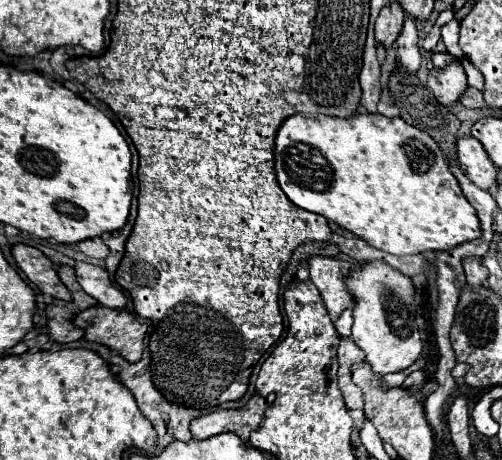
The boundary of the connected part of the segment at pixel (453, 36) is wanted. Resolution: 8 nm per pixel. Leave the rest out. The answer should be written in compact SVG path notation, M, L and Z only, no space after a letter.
M452 19L448 21L444 27L442 27L442 41L446 45L446 51L456 57L456 59L462 59L464 57L464 51L460 49L458 45L458 27L460 27L460 21L458 19Z

